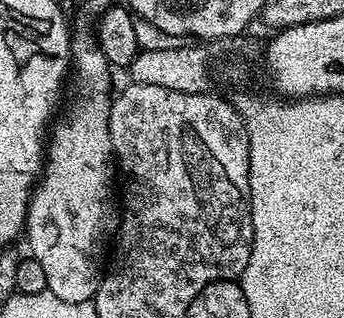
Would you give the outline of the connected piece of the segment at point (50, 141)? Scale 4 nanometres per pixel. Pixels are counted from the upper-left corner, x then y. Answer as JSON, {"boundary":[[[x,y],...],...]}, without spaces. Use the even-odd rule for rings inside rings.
{"boundary":[[[85,30],[79,31],[78,34],[76,31],[72,35],[71,62],[71,86],[74,86],[77,91],[74,92],[65,115],[63,110],[48,131],[45,169],[39,184],[33,187],[33,195],[29,198],[27,238],[29,234],[32,261],[37,262],[47,276],[46,291],[59,296],[60,300],[87,302],[96,299],[97,289],[101,287],[107,251],[115,234],[113,217],[116,214],[118,217],[119,214],[119,198],[115,193],[113,141],[109,127],[109,110],[113,106],[113,98],[111,93],[109,94],[111,67],[105,59],[105,51],[99,45],[98,39],[94,35],[92,38]]]}

